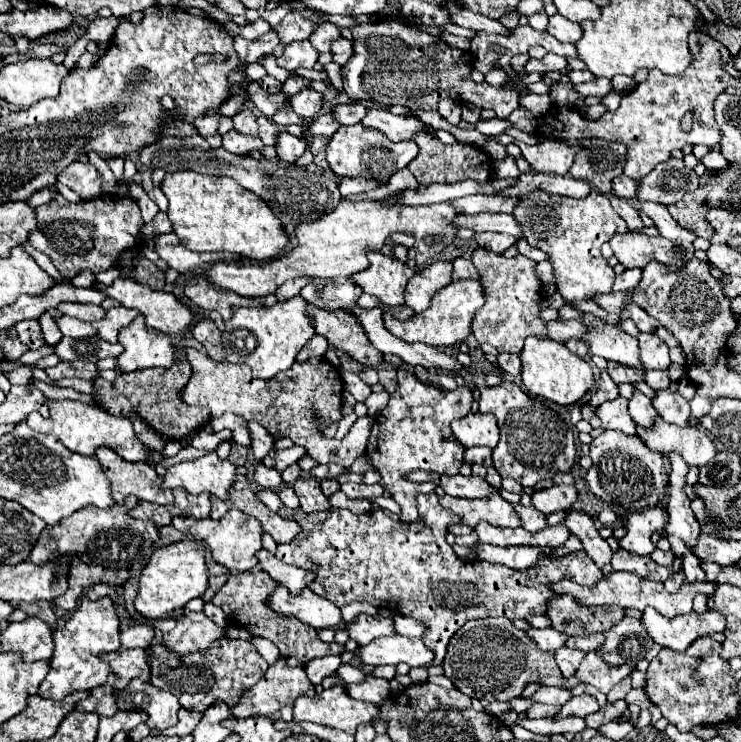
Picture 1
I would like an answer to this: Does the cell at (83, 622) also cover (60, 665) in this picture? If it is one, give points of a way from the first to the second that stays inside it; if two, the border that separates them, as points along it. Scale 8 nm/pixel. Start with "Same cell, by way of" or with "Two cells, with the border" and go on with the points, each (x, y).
Same cell, by way of (75, 644)

